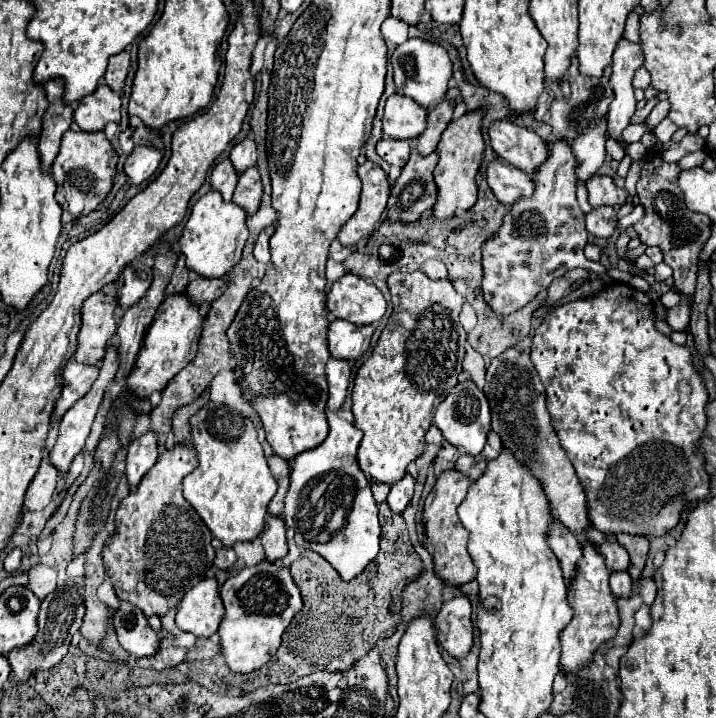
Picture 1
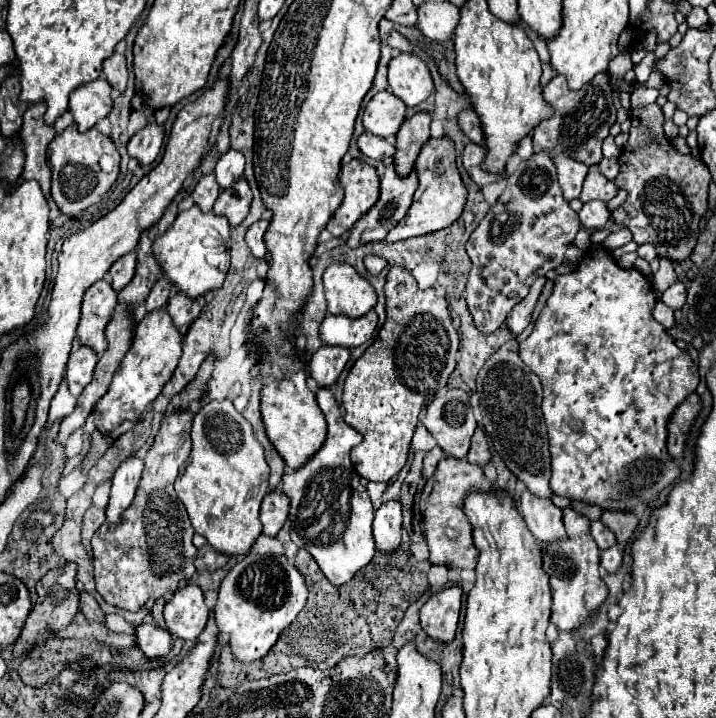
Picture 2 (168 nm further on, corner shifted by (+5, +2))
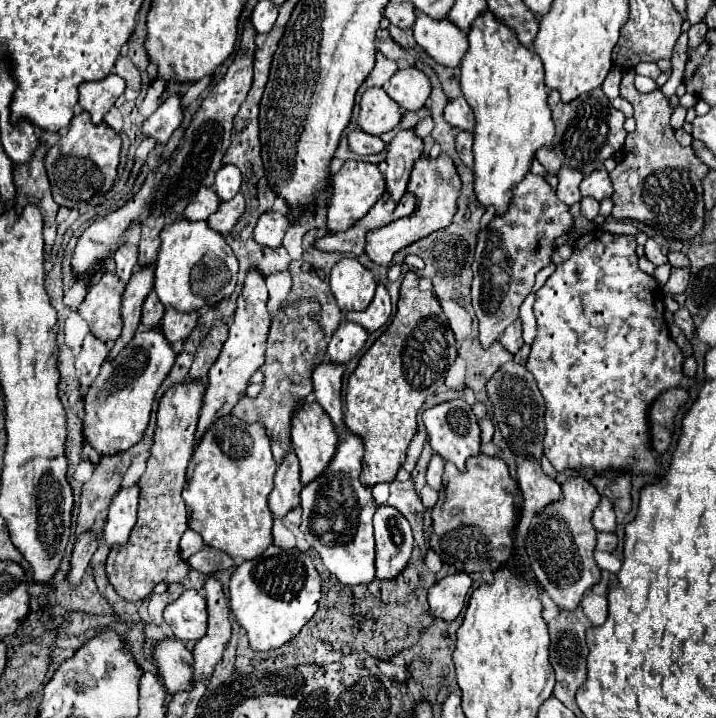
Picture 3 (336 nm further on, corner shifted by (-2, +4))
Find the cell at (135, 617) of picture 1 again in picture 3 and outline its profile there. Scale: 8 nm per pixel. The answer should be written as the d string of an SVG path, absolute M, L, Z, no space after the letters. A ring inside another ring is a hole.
M173 636L159 640L153 646L153 662L155 662L159 674L163 676L169 694L175 694L175 692L181 692L181 690L189 690L189 682L193 680L191 678L193 676L193 656L191 656L191 652L185 648L185 644L181 640L177 640Z

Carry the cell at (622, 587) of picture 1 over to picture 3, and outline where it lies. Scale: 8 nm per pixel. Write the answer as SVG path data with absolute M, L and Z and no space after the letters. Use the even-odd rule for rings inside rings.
M603 532L597 534L597 550L615 552L615 548L617 548L617 536L615 534L603 534Z

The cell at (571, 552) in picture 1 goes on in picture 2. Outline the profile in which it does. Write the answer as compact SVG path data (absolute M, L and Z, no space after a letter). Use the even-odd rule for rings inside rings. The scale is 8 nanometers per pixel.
M524 490L518 500L518 510L528 530L540 542L552 542L566 536L562 524L562 510L548 498L538 498L530 490Z

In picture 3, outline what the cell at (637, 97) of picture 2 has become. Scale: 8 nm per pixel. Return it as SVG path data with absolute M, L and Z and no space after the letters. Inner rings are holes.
M655 62L637 64L637 66L635 66L635 72L637 72L637 74L645 74L645 76L649 76L649 78L653 78L653 80L657 80L659 74L661 74L661 70L659 70L659 66L657 66Z

